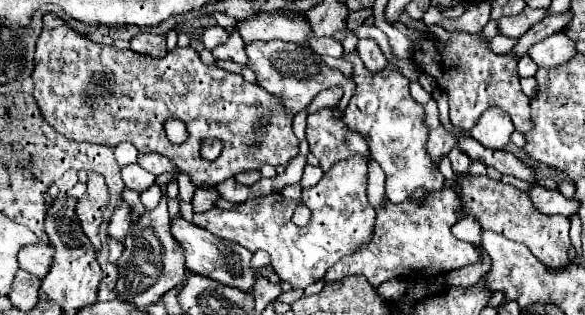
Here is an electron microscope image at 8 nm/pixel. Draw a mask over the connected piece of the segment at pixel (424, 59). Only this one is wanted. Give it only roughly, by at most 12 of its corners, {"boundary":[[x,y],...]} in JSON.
{"boundary":[[481,35],[411,39],[415,65],[449,97],[451,123],[473,129],[489,107],[533,129],[517,63]]}

